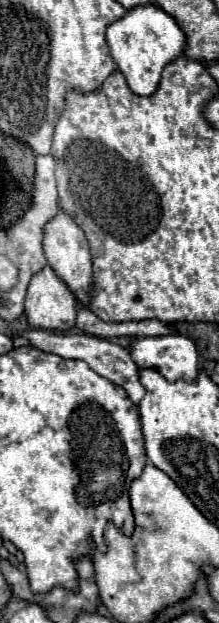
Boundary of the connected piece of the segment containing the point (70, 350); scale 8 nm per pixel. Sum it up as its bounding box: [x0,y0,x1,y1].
[24,329,144,405]

